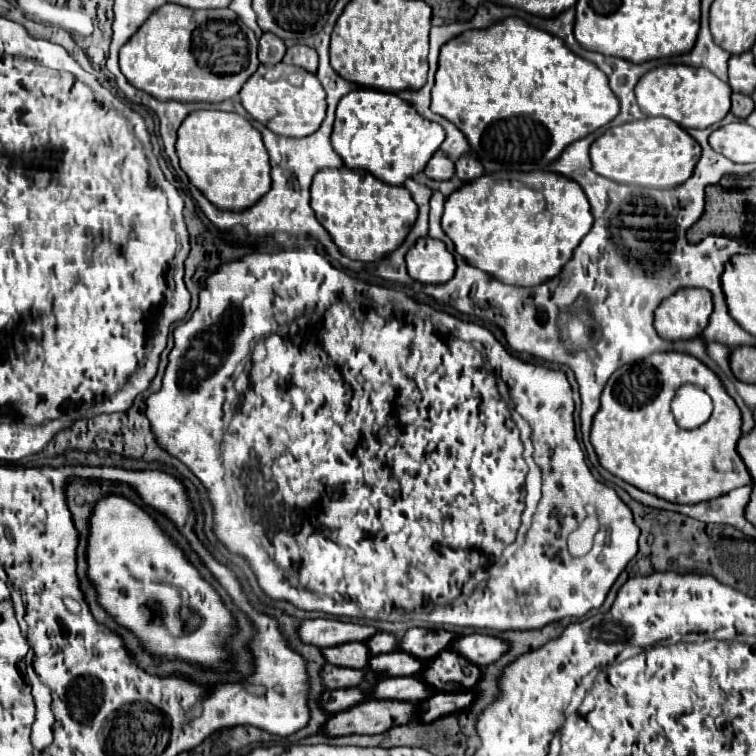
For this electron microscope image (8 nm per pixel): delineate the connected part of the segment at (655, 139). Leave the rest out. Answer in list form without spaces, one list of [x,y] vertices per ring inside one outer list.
[[[643,118],[609,128],[591,144],[593,170],[613,182],[643,188],[673,188],[683,184],[701,156],[701,146],[669,118]]]

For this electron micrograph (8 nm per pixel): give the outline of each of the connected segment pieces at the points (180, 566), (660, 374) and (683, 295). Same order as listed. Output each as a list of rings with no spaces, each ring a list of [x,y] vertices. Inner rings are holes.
[[[109,496],[97,502],[91,514],[91,536],[87,548],[89,578],[99,590],[99,604],[125,628],[131,628],[153,654],[161,658],[183,658],[207,666],[225,666],[221,644],[235,630],[233,616],[223,606],[215,588],[201,578],[187,556],[163,534],[155,520],[139,506],[121,496]]]
[[[655,352],[635,364],[621,366],[609,378],[601,394],[601,408],[595,414],[591,426],[591,444],[605,470],[649,494],[655,494],[663,500],[677,504],[699,504],[705,500],[713,500],[717,496],[723,496],[725,492],[731,492],[733,488],[753,482],[747,472],[747,466],[737,454],[739,436],[741,436],[741,412],[735,400],[725,392],[721,380],[715,376],[713,370],[709,370],[705,364],[701,364],[697,358],[685,352]],[[687,382],[705,390],[713,400],[711,418],[697,430],[681,430],[671,418],[669,410],[669,404],[675,398],[675,390]]]
[[[681,288],[655,310],[655,328],[665,340],[697,338],[707,328],[711,312],[713,302],[707,288]]]

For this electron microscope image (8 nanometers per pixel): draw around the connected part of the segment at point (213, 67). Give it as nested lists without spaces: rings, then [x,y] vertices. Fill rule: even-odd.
[[[173,2],[157,8],[119,52],[119,68],[133,86],[177,102],[229,100],[257,66],[257,38],[233,10],[191,10]]]

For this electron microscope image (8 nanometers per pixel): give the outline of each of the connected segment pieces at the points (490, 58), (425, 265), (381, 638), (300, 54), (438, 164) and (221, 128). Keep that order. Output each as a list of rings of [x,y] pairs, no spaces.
[[[511,16],[511,18],[499,20],[493,26],[483,28],[483,30],[467,30],[467,32],[451,38],[449,42],[445,42],[441,46],[439,68],[437,68],[437,74],[435,74],[435,86],[431,90],[431,110],[435,114],[441,114],[447,120],[451,120],[465,134],[465,138],[469,140],[469,146],[475,150],[479,162],[485,166],[485,170],[489,174],[491,172],[497,172],[497,170],[523,170],[523,172],[529,172],[529,170],[545,170],[547,164],[551,164],[565,150],[565,146],[573,144],[575,140],[585,138],[587,134],[595,132],[603,124],[611,122],[619,114],[619,100],[611,92],[609,82],[607,82],[607,76],[593,62],[589,62],[589,60],[573,54],[561,42],[561,38],[557,38],[557,36],[553,36],[553,34],[549,34],[545,30],[537,30],[537,28],[525,24],[521,18]]]
[[[431,236],[417,238],[417,242],[409,248],[405,260],[409,276],[423,284],[447,282],[447,278],[453,278],[455,272],[453,254],[441,240],[435,240]]]
[[[377,632],[375,636],[365,640],[365,646],[369,648],[371,654],[383,654],[383,652],[393,652],[393,646],[397,646],[397,638],[393,634]]]
[[[295,44],[291,48],[287,48],[285,52],[285,58],[283,58],[285,64],[295,64],[295,66],[301,66],[309,72],[315,72],[317,70],[317,52],[309,46],[301,46],[301,44]]]
[[[437,150],[427,162],[425,174],[433,180],[449,180],[455,174],[455,164],[445,154],[441,154],[441,150]]]
[[[195,110],[183,120],[177,136],[175,148],[183,172],[217,208],[241,212],[269,192],[271,166],[267,148],[261,134],[243,116],[221,110]]]

